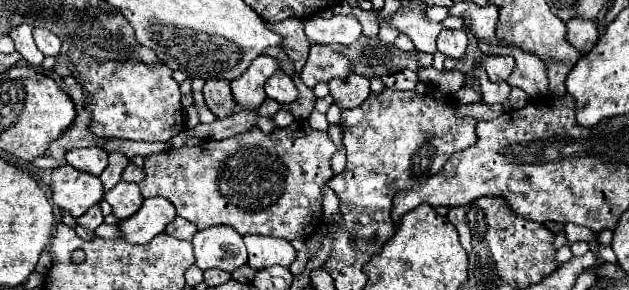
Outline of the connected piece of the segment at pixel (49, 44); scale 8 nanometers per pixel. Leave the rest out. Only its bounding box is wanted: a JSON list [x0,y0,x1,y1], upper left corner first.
[34,29,60,55]

